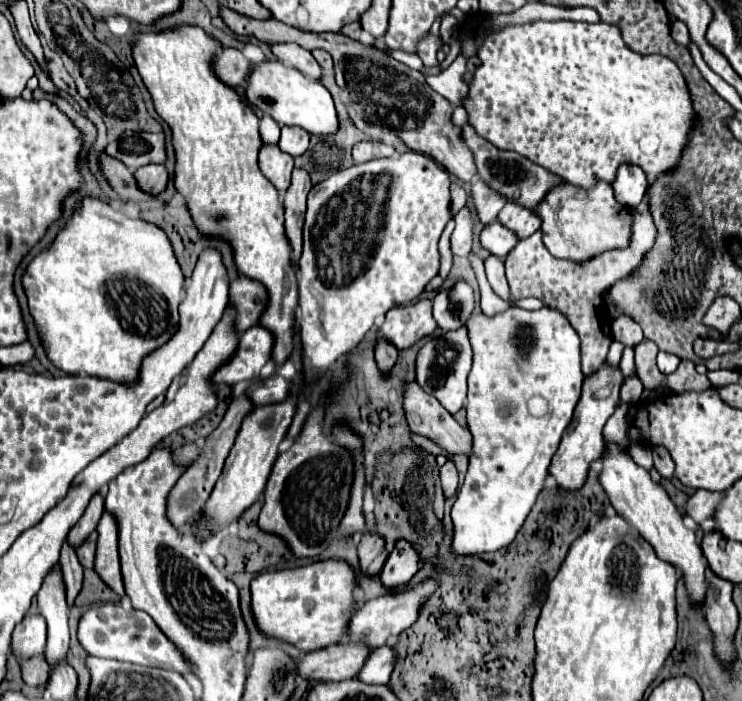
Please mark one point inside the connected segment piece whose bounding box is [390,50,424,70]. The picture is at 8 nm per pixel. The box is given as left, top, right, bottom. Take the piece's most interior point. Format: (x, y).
(412, 60)

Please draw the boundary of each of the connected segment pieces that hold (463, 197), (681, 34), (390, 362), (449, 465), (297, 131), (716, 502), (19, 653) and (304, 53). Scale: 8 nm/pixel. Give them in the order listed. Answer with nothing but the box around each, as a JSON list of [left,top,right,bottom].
[[450,184,468,212],[671,20,690,46],[376,338,398,372],[440,460,458,496],[278,126,310,156],[686,490,726,524],[12,616,47,662],[272,44,322,80]]

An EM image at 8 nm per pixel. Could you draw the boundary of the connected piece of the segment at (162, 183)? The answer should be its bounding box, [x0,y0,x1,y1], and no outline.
[136,164,168,194]

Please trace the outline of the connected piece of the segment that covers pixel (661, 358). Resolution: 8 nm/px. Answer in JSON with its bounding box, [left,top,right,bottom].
[658,352,680,372]

